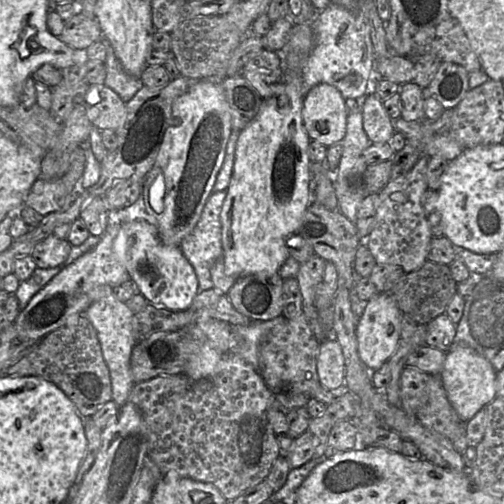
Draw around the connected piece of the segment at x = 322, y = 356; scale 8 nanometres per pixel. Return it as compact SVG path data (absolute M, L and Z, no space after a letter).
M336 340L321 341L317 359L317 373L321 386L334 390L344 383L345 361Z

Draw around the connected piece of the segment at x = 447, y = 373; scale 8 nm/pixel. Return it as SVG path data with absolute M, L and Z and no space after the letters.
M452 345L446 352L443 369L440 373L447 398L464 422L471 420L477 412L490 404L496 397L496 375L491 363L470 347Z

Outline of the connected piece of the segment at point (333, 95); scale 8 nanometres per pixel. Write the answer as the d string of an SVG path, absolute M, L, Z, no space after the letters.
M317 84L304 96L304 128L311 140L316 140L327 148L344 139L348 114L345 99L330 84Z

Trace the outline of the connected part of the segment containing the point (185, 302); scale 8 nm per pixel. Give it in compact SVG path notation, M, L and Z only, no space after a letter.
M145 219L123 222L114 239L113 251L136 285L137 291L150 304L164 306L172 311L190 308L199 293L194 268L183 255L180 247L165 245L161 241L158 228L153 223Z

